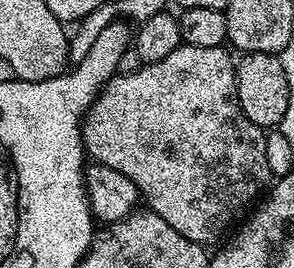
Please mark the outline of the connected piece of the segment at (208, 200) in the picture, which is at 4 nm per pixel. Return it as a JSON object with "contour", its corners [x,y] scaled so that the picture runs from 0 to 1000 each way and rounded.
{"contour":[[[619,164],[605,179],[592,179],[592,194],[578,194],[578,209],[565,209],[551,224],[480,239],[463,269],[449,269],[439,280],[398,276],[391,291],[378,291],[357,313],[340,354],[320,373],[320,388],[299,407],[299,422],[286,433],[286,466],[279,474],[286,552],[296,586],[316,608],[361,627],[388,627],[388,642],[415,642],[415,657],[429,657],[473,701],[476,735],[497,757],[500,780],[537,806],[551,806],[551,821],[565,821],[565,836],[578,836],[578,851],[592,851],[592,866],[633,881],[633,896],[667,903],[697,925],[718,922],[718,903],[741,899],[776,854],[786,862],[861,780],[864,757],[915,705],[918,683],[932,664],[905,597],[908,522],[901,489],[878,463],[854,455],[830,429],[823,403],[810,388],[803,231],[786,209],[793,213],[759,168],[741,175],[660,175]]]}

